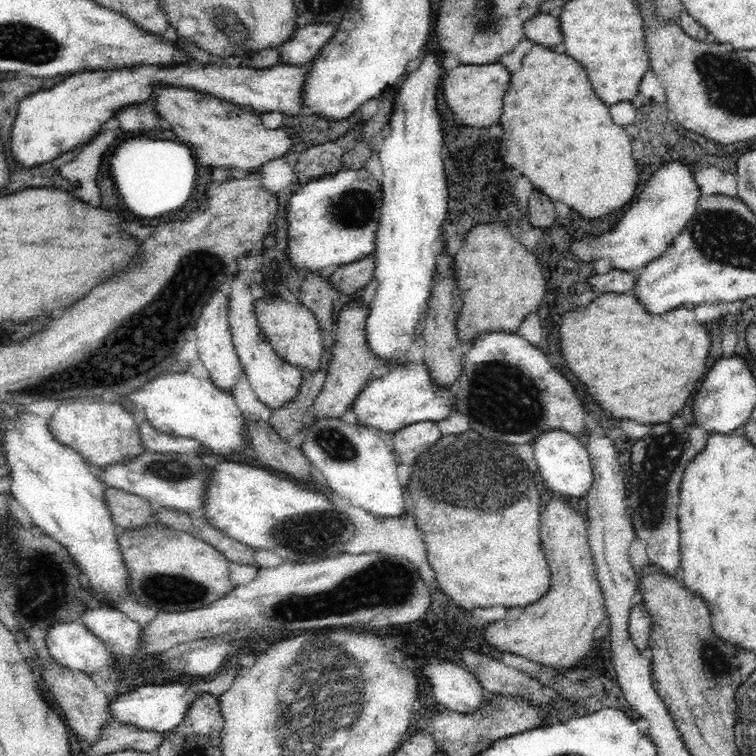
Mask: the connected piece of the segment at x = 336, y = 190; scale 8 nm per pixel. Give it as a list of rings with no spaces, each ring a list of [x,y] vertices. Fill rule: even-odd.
[[[342,169],[330,176],[320,176],[312,182],[307,182],[304,188],[298,188],[290,198],[288,204],[288,230],[287,244],[290,260],[298,268],[306,270],[322,270],[326,266],[338,266],[332,270],[330,281],[338,289],[338,294],[357,295],[372,278],[375,272],[375,259],[371,256],[375,250],[376,232],[380,224],[380,212],[383,195],[381,182],[372,178],[372,174],[362,169]]]

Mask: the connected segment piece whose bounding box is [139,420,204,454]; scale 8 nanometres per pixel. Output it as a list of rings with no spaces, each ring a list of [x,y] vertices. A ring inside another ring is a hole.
[[[147,420],[139,424],[139,433],[145,450],[164,454],[186,454],[196,452],[196,450],[204,450],[202,444],[197,440],[164,434],[154,428]]]

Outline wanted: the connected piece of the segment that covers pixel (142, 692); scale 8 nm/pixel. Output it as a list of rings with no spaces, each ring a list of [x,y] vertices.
[[[163,682],[160,685],[149,684],[136,690],[120,694],[111,702],[111,720],[124,726],[135,726],[140,731],[168,733],[183,722],[188,708],[198,700],[198,692],[186,692],[186,682]]]

